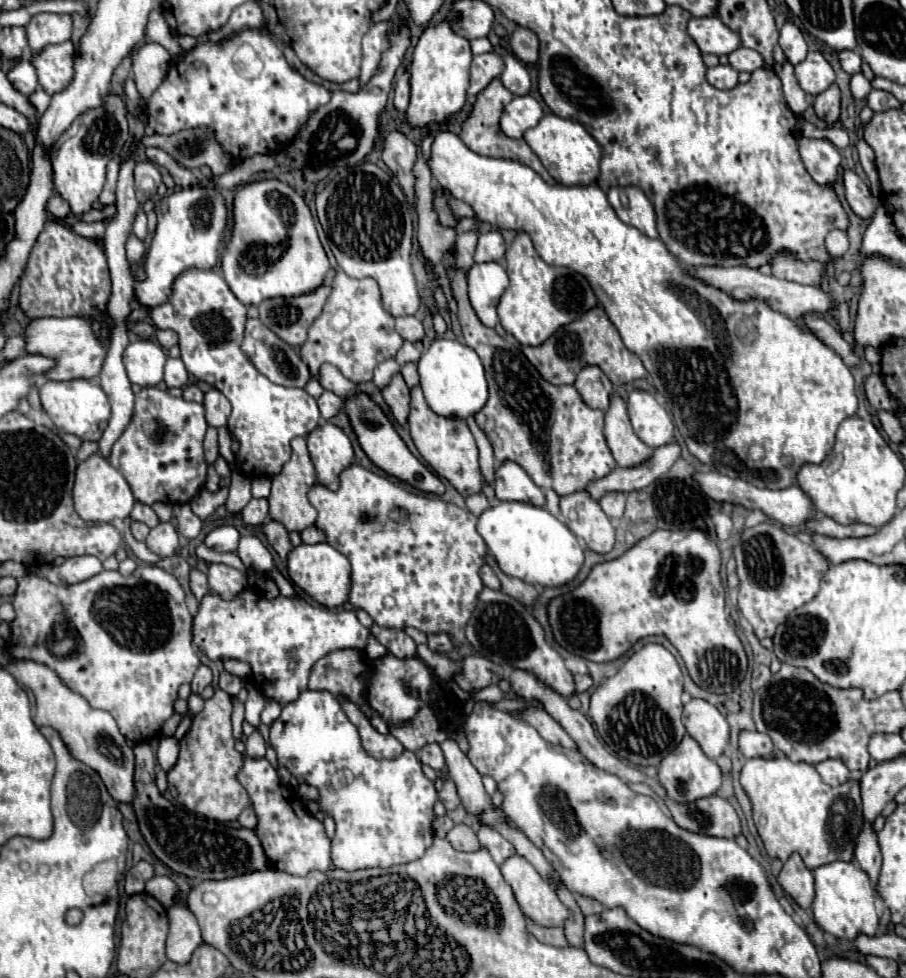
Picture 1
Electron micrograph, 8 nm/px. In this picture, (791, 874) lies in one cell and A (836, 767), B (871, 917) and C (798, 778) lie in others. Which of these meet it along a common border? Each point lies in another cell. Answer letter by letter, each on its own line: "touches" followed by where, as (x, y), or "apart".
A: apart
B: touches (814, 890)
C: touches (801, 858)

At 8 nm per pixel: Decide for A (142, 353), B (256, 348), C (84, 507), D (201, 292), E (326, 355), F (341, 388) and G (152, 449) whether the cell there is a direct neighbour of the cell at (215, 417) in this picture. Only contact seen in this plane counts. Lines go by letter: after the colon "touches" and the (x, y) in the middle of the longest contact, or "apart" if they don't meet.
A: apart
B: apart
C: apart
D: touches (221, 392)
E: apart
F: apart
G: touches (205, 413)

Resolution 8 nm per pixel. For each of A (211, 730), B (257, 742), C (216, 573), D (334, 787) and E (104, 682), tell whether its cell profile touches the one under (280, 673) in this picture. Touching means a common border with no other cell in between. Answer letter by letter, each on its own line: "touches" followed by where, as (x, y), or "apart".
A: apart
B: apart
C: touches (227, 599)
D: touches (296, 698)
E: touches (191, 637)

